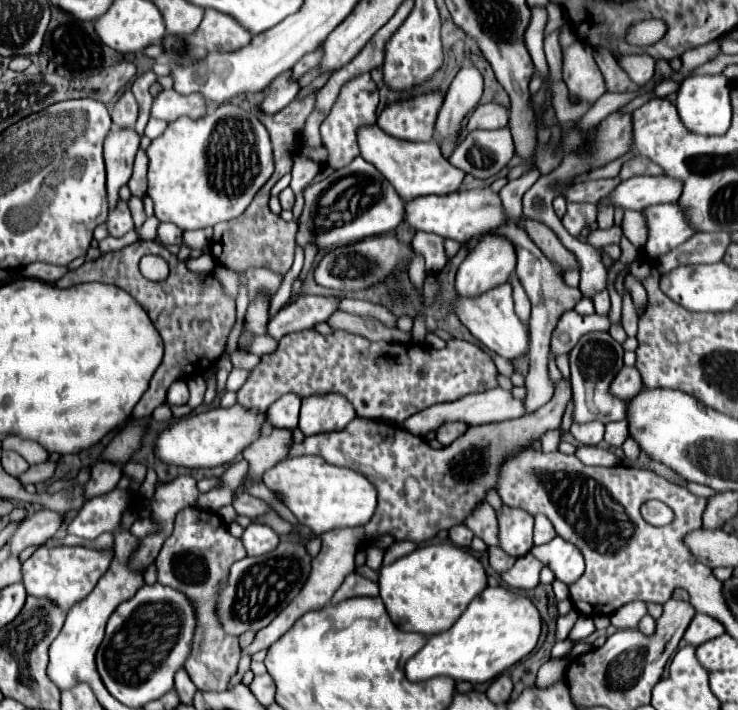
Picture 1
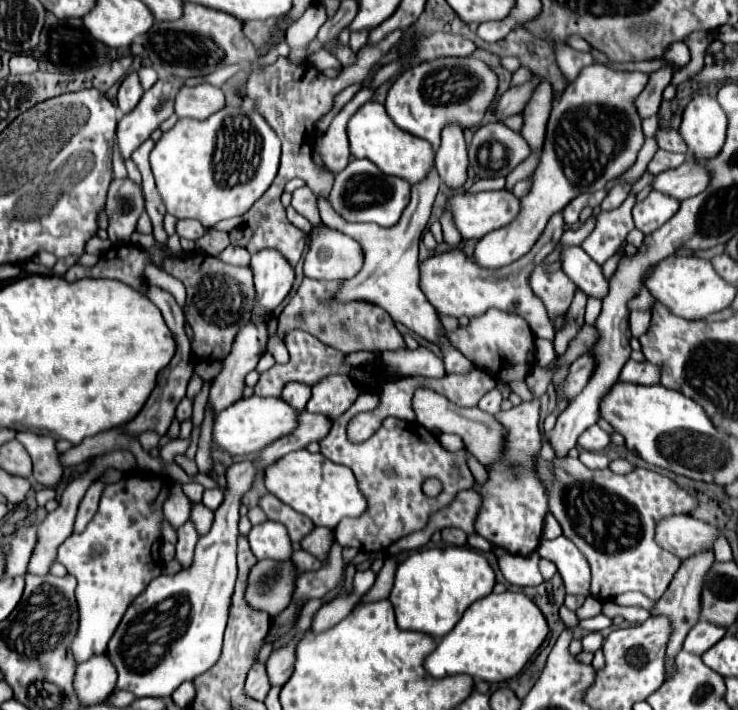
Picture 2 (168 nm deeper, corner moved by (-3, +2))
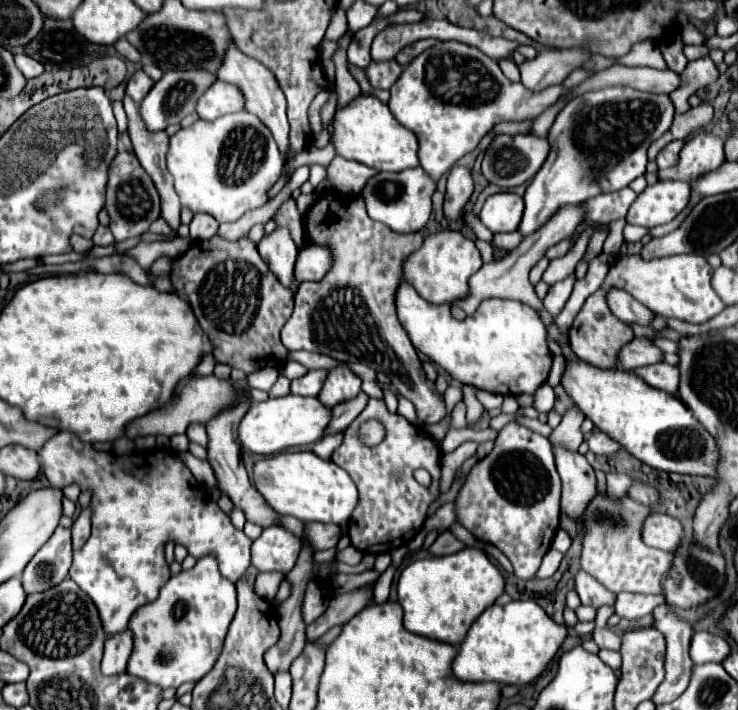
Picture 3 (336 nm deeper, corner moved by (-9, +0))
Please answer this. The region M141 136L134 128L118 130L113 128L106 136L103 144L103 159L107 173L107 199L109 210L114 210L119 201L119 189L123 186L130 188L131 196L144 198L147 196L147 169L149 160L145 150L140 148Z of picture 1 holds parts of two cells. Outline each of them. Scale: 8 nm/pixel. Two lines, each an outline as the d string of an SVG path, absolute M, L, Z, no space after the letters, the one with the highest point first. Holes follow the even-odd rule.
M113 128L103 144L103 159L107 173L107 199L109 210L114 210L119 201L119 189L127 186L133 174L133 166L139 151L141 136L134 128Z
M139 148L137 151L133 174L128 180L127 187L130 188L131 196L138 196L144 198L147 196L147 169L149 160L146 156L145 150Z

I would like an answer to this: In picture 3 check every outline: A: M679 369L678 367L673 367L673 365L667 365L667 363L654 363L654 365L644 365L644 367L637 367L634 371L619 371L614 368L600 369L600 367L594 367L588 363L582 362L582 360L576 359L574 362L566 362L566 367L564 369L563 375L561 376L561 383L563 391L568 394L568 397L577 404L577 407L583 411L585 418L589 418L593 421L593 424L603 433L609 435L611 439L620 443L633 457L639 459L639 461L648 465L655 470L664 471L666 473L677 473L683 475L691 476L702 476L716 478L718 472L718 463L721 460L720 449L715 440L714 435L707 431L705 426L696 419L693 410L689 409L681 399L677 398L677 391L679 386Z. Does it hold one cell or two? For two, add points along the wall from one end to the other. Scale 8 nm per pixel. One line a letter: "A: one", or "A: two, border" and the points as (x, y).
A: two, border (631, 372), (634, 372), (651, 386), (676, 394)

